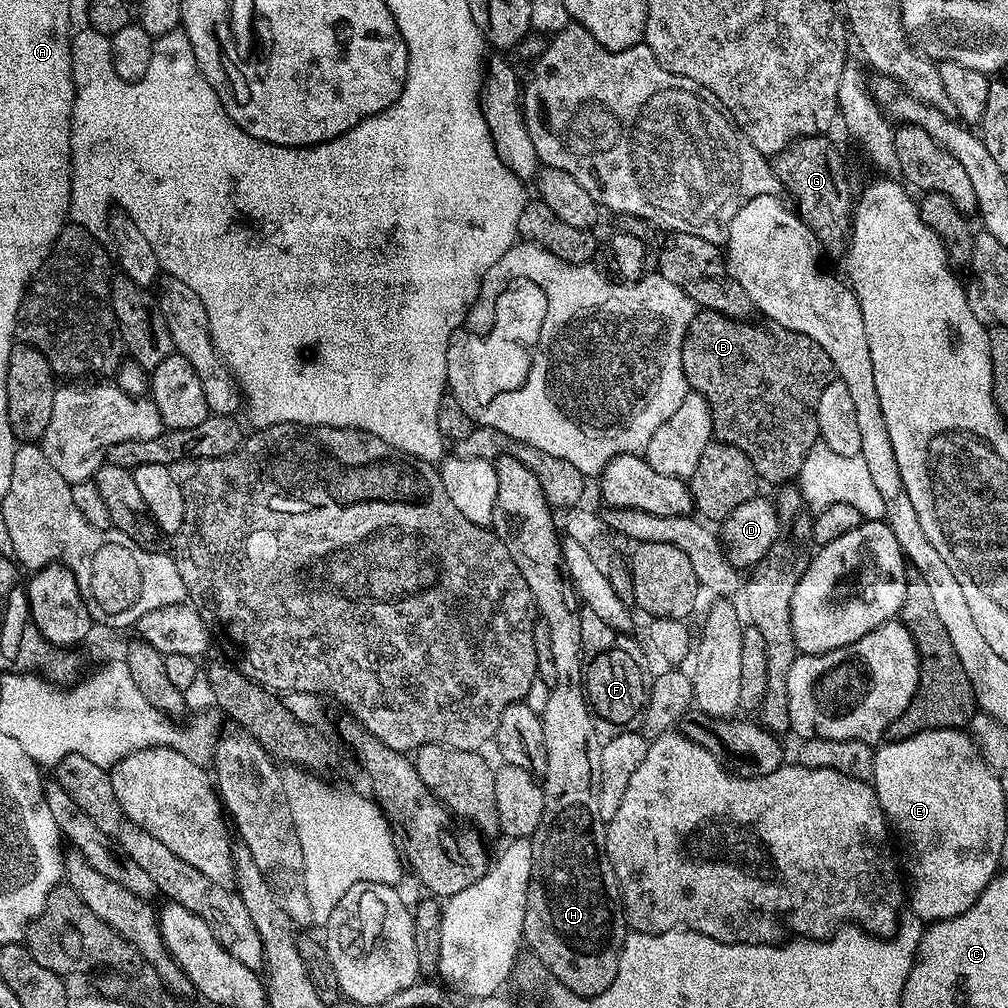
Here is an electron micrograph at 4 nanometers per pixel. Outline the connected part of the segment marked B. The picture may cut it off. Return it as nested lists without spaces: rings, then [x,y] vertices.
[[[707,310],[697,311],[695,318],[692,319],[690,326],[686,330],[684,341],[682,342],[682,370],[686,374],[686,382],[689,389],[693,392],[699,392],[700,397],[708,403],[708,409],[712,411],[713,437],[721,444],[729,444],[738,450],[742,450],[742,454],[746,454],[746,458],[750,458],[757,477],[761,481],[769,480],[770,483],[776,484],[775,486],[784,486],[799,477],[802,470],[802,462],[806,462],[806,454],[810,454],[810,450],[818,442],[820,434],[818,422],[816,421],[818,398],[822,398],[822,390],[826,390],[826,386],[834,379],[834,373],[828,355],[810,338],[806,338],[806,334],[798,334],[794,330],[786,330],[782,326],[771,322],[760,323],[764,324],[747,324],[744,318],[723,316],[717,312]]]

